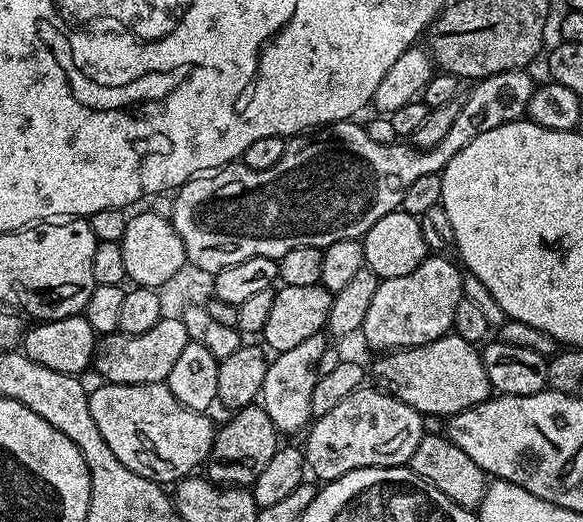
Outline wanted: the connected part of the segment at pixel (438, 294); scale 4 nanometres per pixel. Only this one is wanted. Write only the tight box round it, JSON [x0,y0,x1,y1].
[359,254,463,352]

